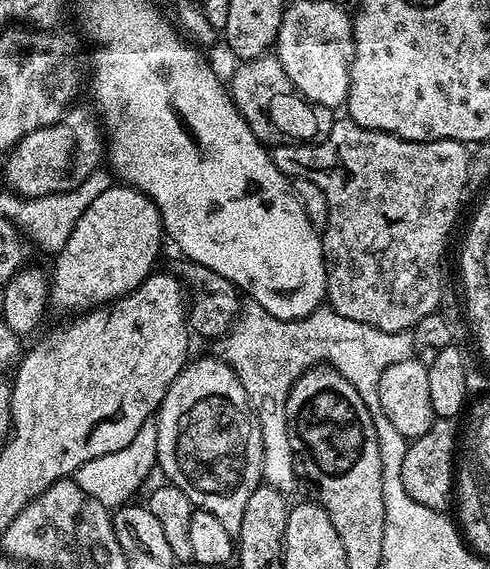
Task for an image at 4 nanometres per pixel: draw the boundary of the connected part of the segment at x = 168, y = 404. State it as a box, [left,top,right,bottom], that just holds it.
[157,357,265,535]

